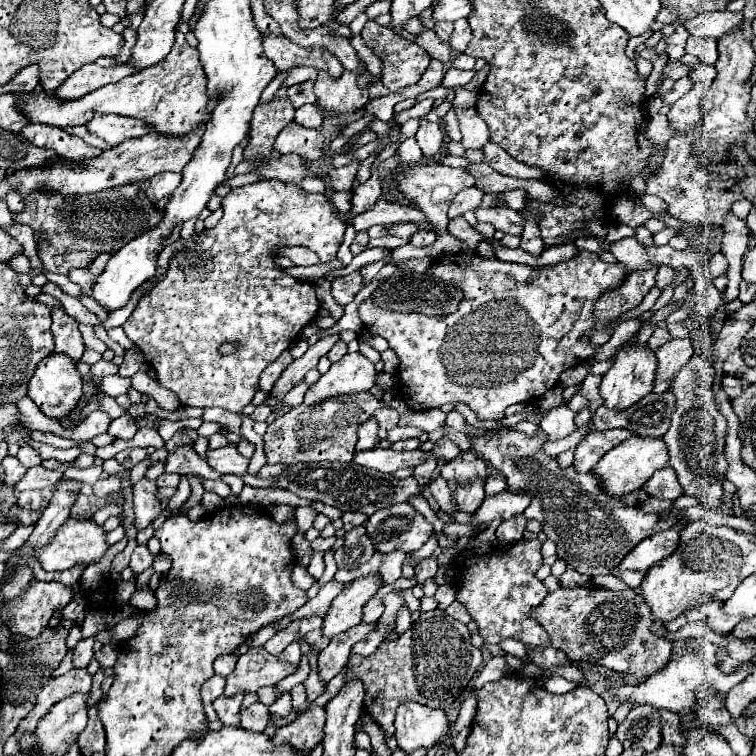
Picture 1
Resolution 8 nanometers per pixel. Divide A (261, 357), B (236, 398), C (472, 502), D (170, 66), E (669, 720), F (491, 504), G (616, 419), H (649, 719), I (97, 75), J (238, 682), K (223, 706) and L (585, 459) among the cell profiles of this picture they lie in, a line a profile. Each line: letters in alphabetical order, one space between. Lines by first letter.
A B
C
D
E
F
G
H
I
J
K
L

